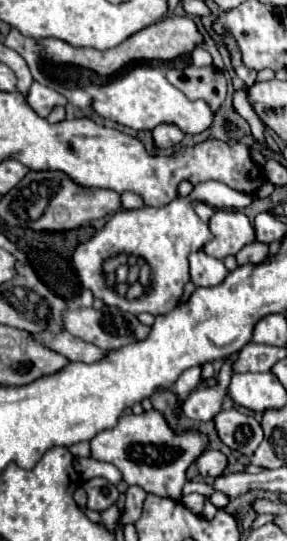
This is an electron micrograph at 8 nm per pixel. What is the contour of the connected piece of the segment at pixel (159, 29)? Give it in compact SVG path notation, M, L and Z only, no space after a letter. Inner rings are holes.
M167 16L165 20L161 20L159 24L153 24L141 32L137 32L135 36L127 38L123 44L111 48L111 50L93 50L93 48L75 48L63 40L57 38L45 38L41 40L41 44L45 46L47 58L53 62L61 62L61 64L75 64L75 66L83 66L89 68L101 76L111 76L115 72L119 72L123 66L137 62L137 60L173 60L181 54L191 54L197 46L203 44L203 34L199 30L199 26L189 18L189 16Z

